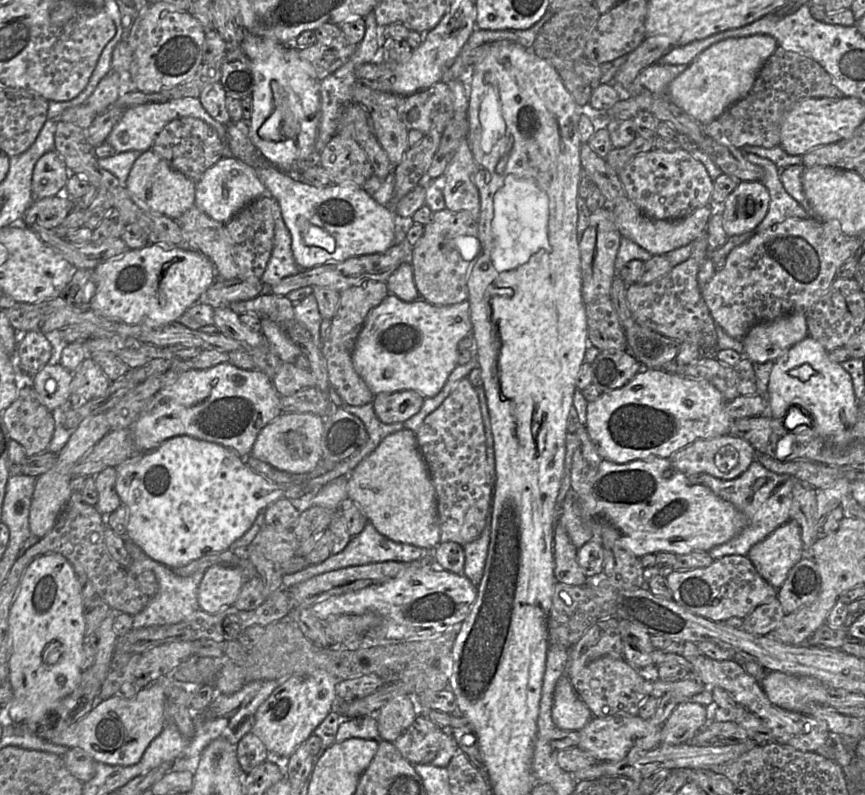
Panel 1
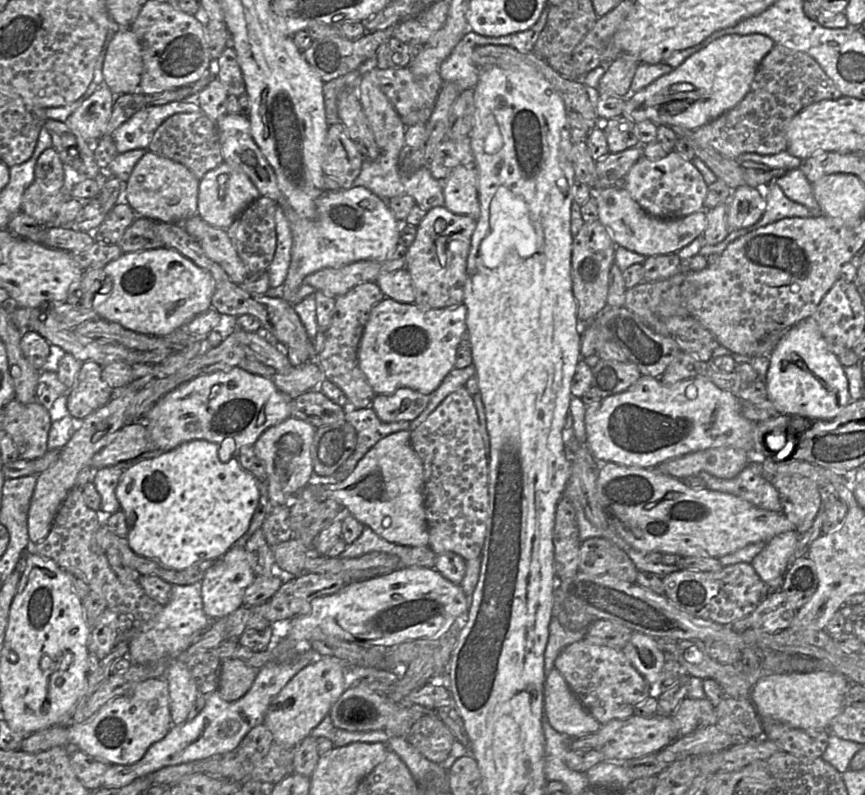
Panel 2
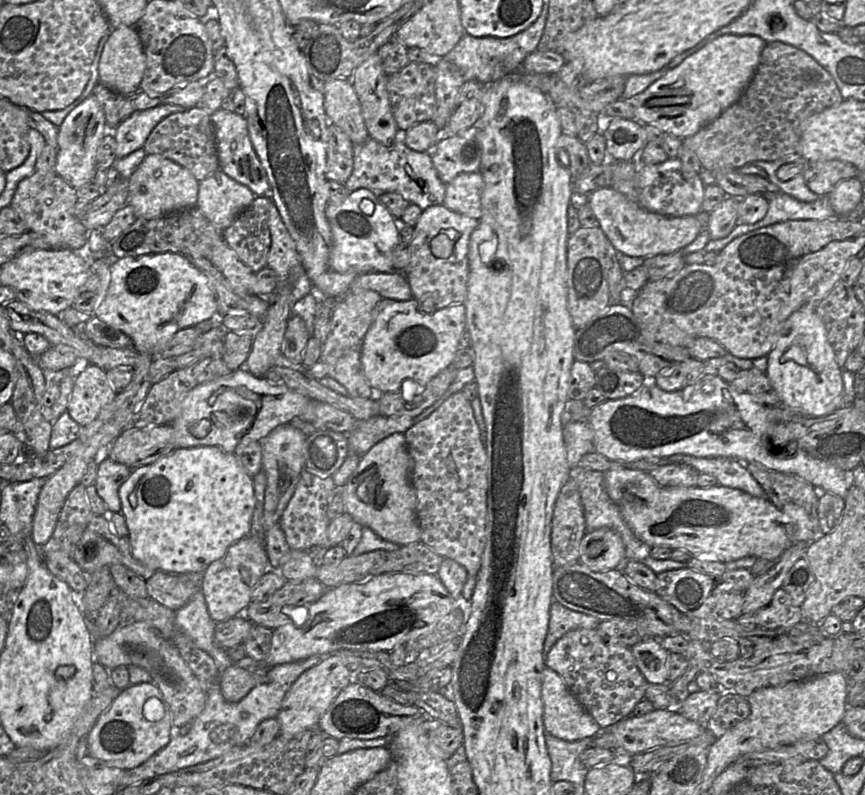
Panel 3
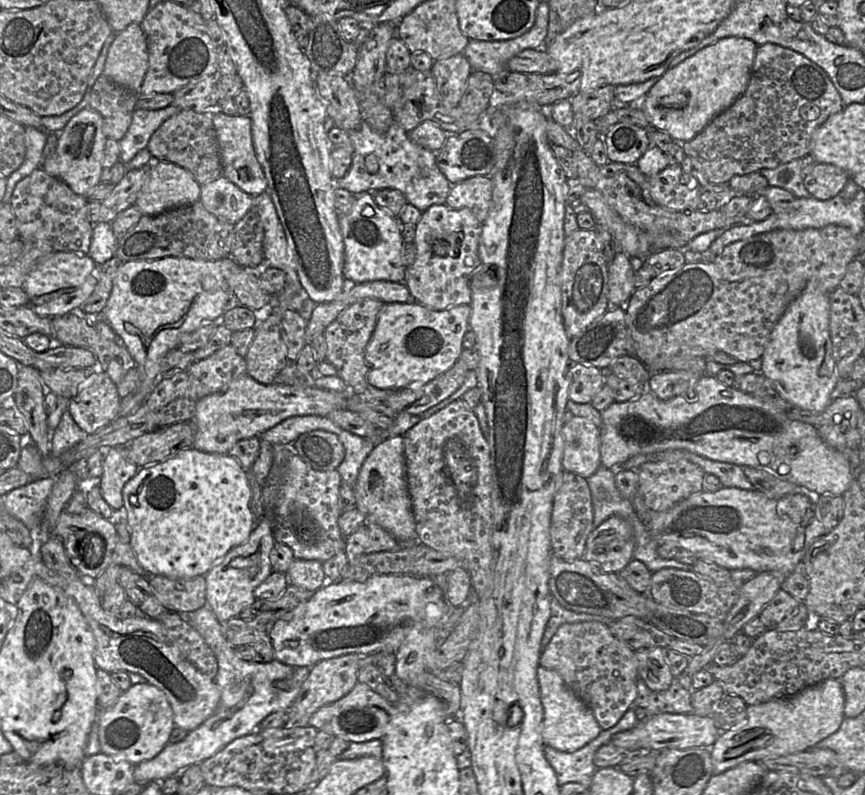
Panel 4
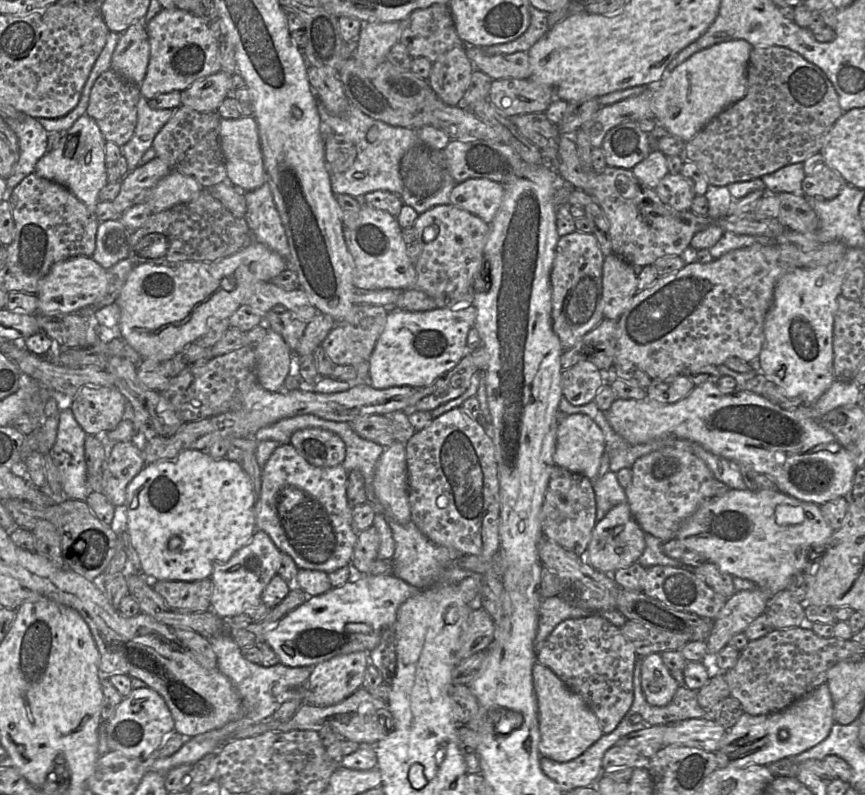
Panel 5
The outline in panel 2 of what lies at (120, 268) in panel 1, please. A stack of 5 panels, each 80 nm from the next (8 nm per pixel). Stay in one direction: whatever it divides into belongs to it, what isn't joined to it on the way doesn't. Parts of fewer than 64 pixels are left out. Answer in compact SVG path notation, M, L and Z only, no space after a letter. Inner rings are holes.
M164 246L124 253L107 263L103 270L108 277L105 281L108 288L105 295L98 294L93 310L102 319L116 322L128 330L150 336L169 335L196 315L212 308L211 301L215 288L212 275L175 249Z

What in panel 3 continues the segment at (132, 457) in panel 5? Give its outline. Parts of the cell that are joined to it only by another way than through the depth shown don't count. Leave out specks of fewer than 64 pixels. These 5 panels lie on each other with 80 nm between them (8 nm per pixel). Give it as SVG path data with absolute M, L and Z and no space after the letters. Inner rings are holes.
M104 455L98 459L95 486L98 495L105 502L108 512L121 512L120 486L128 479L132 468Z

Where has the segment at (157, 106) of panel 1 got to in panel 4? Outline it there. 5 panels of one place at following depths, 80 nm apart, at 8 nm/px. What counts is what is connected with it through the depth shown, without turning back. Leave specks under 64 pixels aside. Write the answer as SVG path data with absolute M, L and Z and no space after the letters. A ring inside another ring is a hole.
M172 104L157 110L136 109L126 134L118 142L120 161L127 164L140 150L146 149L153 133L179 110Z

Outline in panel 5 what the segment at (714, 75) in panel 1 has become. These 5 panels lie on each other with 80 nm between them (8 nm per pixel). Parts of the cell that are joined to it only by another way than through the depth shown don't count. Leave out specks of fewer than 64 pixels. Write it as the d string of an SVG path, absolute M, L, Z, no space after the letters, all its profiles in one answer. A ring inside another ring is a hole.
M742 39L721 42L693 54L666 78L648 84L655 88L651 108L656 125L661 125L670 135L684 142L690 141L722 111L744 98L748 89L747 69L752 50L752 45Z

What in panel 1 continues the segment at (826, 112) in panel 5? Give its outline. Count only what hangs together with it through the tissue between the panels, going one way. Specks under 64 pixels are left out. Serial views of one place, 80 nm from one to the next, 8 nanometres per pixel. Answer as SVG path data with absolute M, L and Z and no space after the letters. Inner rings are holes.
M778 45L764 63L748 95L712 122L702 125L702 131L718 143L733 145L738 149L745 146L774 148L780 145L782 121L797 102L806 98L843 97L844 94L834 85L831 76L819 63Z

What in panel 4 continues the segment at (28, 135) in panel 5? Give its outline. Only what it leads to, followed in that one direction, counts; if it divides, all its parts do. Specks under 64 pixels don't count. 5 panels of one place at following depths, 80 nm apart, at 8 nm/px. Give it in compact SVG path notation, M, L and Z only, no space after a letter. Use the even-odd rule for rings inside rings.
M32 126L25 127L26 155L21 166L6 178L6 191L3 203L9 203L16 184L39 168L43 159L43 149L48 132Z

